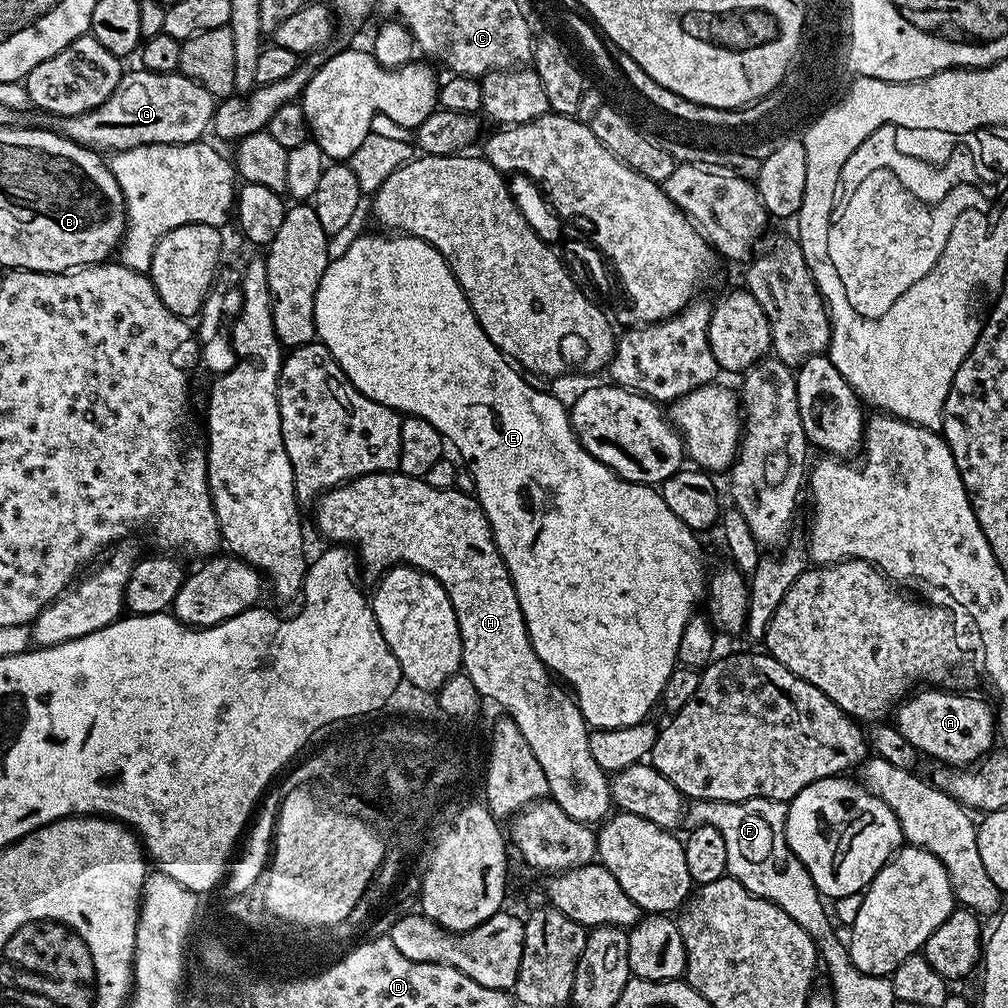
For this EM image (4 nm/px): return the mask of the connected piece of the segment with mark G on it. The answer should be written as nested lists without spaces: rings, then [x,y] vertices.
[[[125,71],[121,75],[118,86],[102,106],[98,106],[89,112],[83,112],[77,116],[61,116],[58,120],[58,131],[67,140],[73,140],[75,144],[82,144],[93,150],[103,150],[108,154],[125,152],[134,146],[146,146],[147,144],[194,144],[201,139],[205,131],[209,131],[212,114],[214,111],[214,98],[198,82],[181,76],[179,72],[136,72]]]

